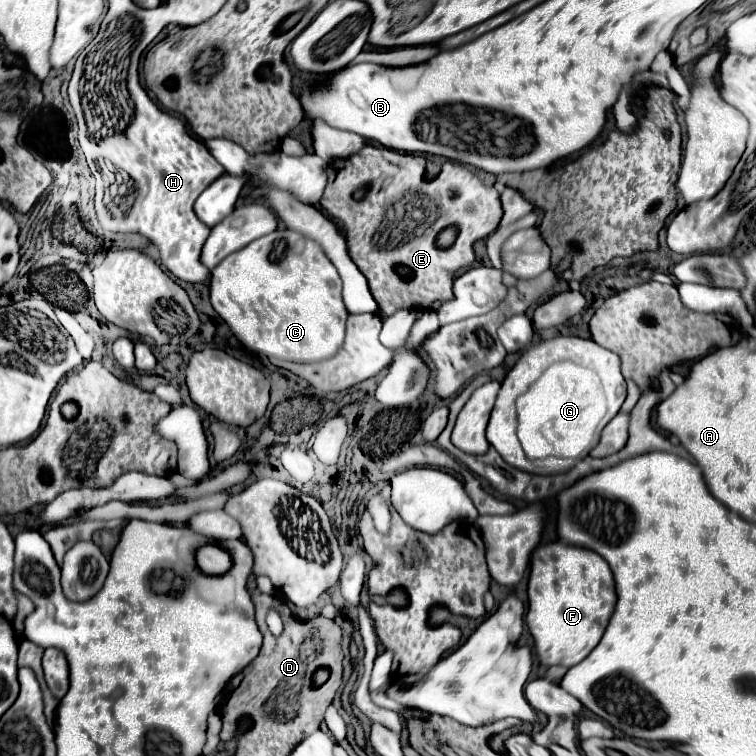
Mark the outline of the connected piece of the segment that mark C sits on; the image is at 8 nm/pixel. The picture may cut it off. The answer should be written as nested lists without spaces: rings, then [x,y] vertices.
[[[277,229],[265,237],[259,237],[255,239],[255,243],[249,243],[247,247],[243,247],[241,251],[237,253],[231,253],[227,259],[223,259],[223,263],[219,263],[213,271],[211,271],[211,280],[209,282],[210,302],[213,305],[213,309],[219,313],[219,317],[229,325],[231,333],[253,353],[259,353],[259,355],[267,355],[269,359],[275,357],[275,359],[285,359],[285,361],[295,361],[295,363],[315,363],[315,361],[323,361],[323,359],[329,359],[331,355],[335,355],[339,351],[339,347],[343,345],[343,337],[345,337],[345,321],[347,321],[347,309],[343,305],[343,299],[341,299],[341,279],[339,279],[339,273],[335,271],[335,267],[329,263],[327,255],[323,253],[323,249],[303,237],[301,233],[295,233],[295,231],[287,231],[287,229]]]

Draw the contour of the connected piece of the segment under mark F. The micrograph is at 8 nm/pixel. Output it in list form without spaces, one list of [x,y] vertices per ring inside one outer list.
[[[553,541],[547,545],[541,545],[533,551],[531,557],[531,573],[529,573],[529,585],[527,585],[527,615],[525,623],[535,643],[535,655],[541,665],[563,665],[573,667],[579,661],[583,661],[591,649],[599,643],[611,615],[617,603],[615,595],[615,581],[609,565],[591,549],[565,545],[561,541]]]

